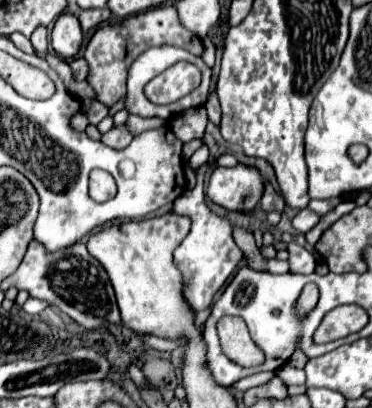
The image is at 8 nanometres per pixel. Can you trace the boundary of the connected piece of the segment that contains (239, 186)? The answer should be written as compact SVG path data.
M244 163L218 167L210 179L210 201L228 211L250 213L258 207L264 185L266 181L258 167L248 167Z

